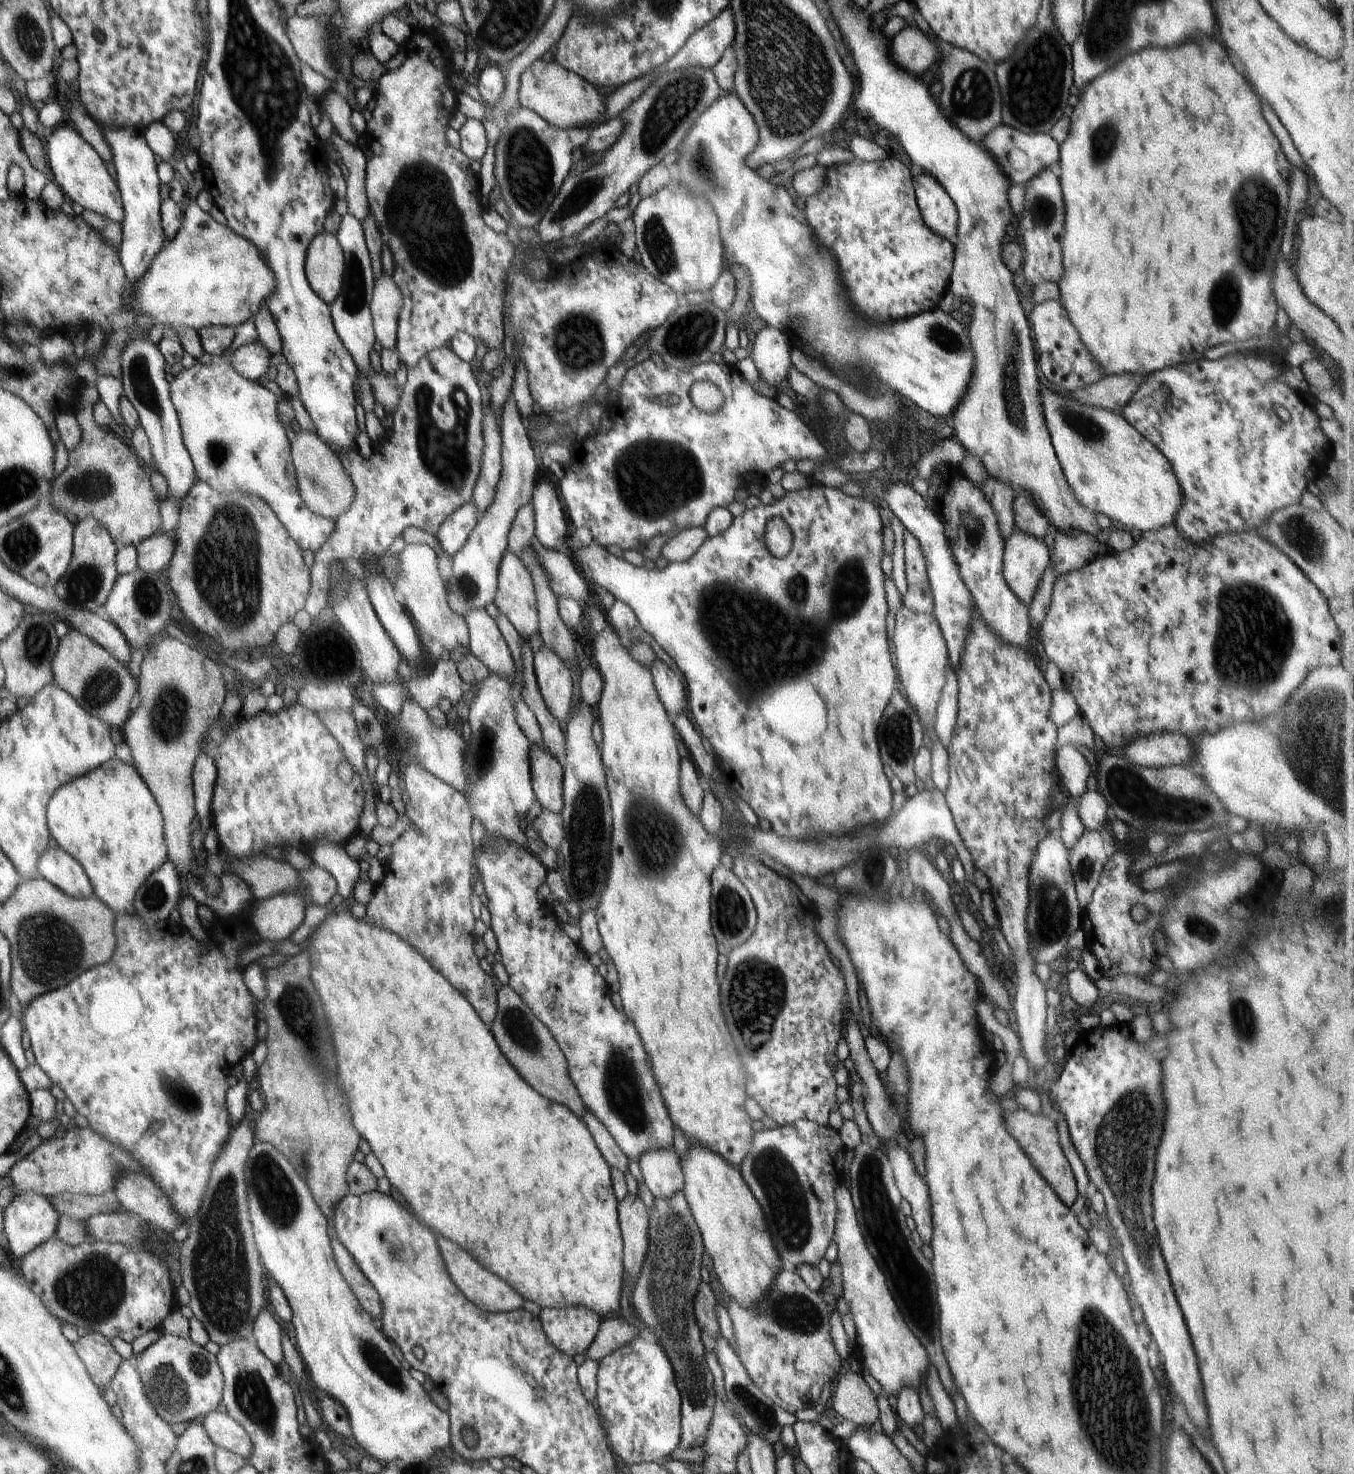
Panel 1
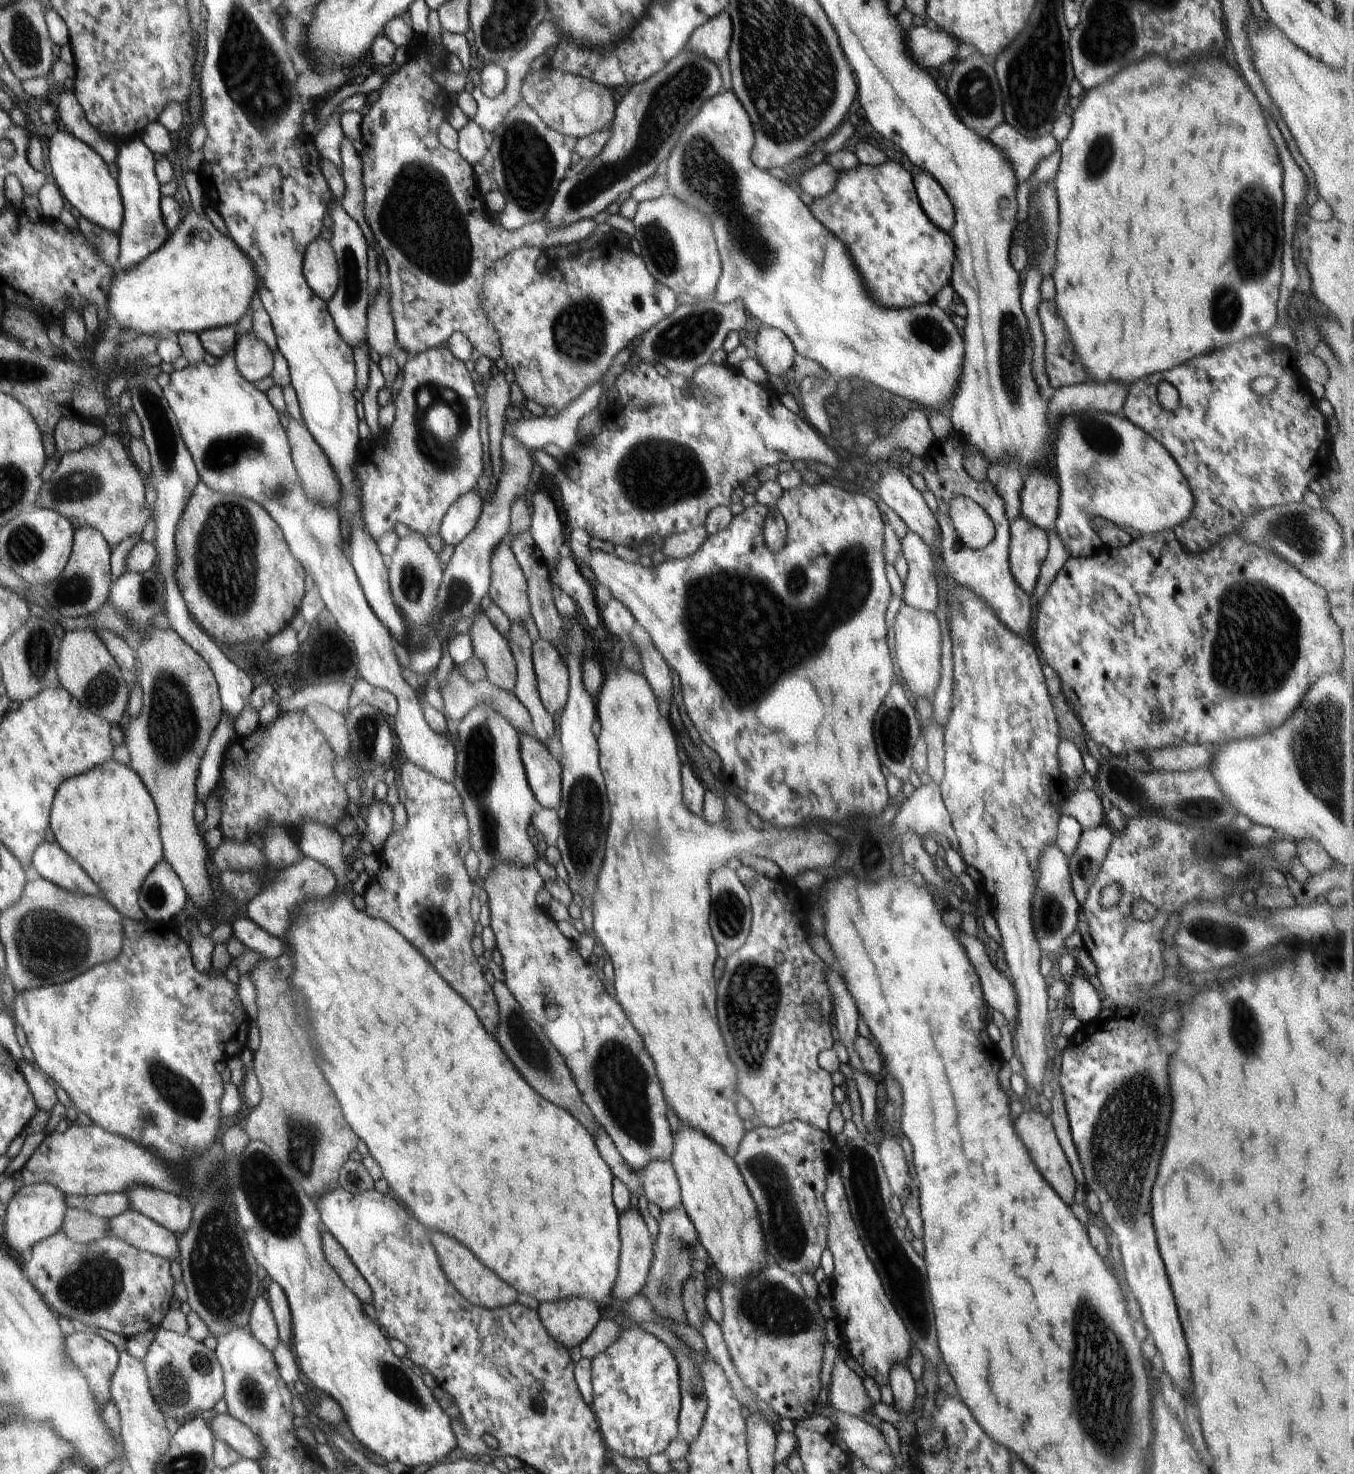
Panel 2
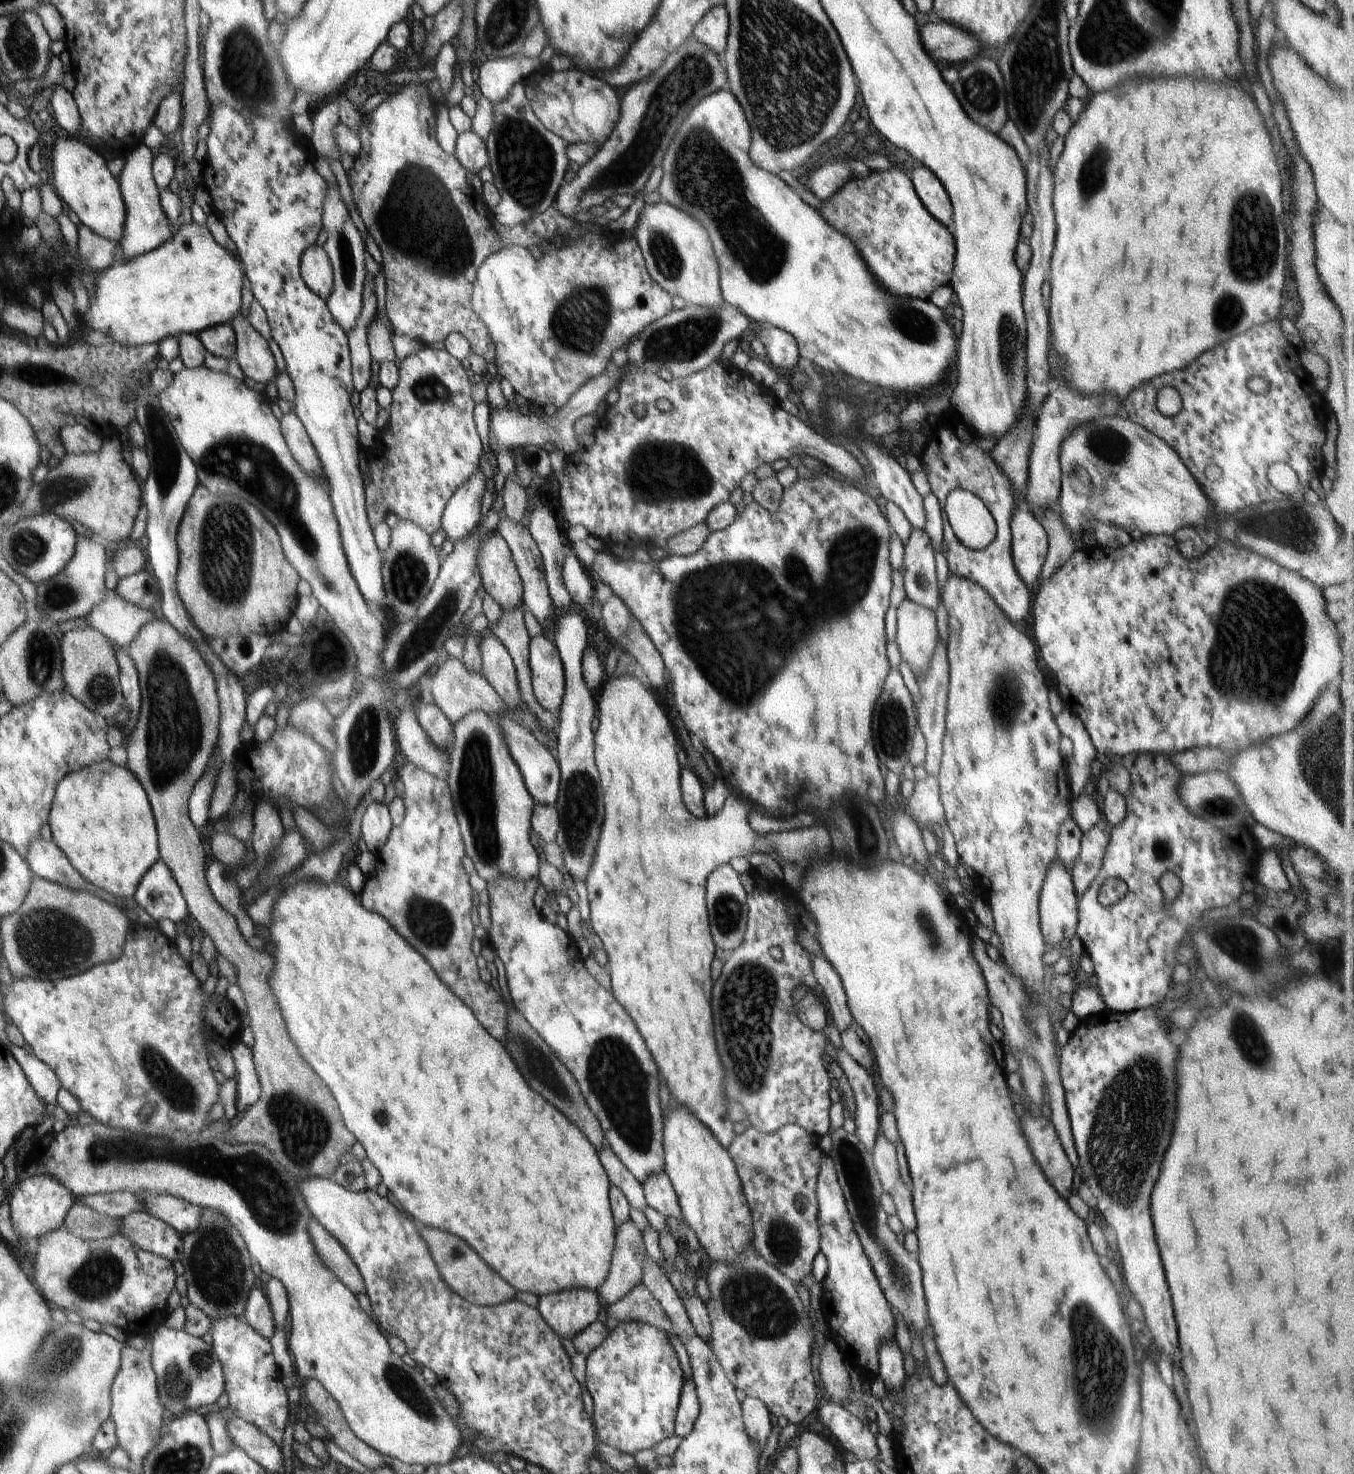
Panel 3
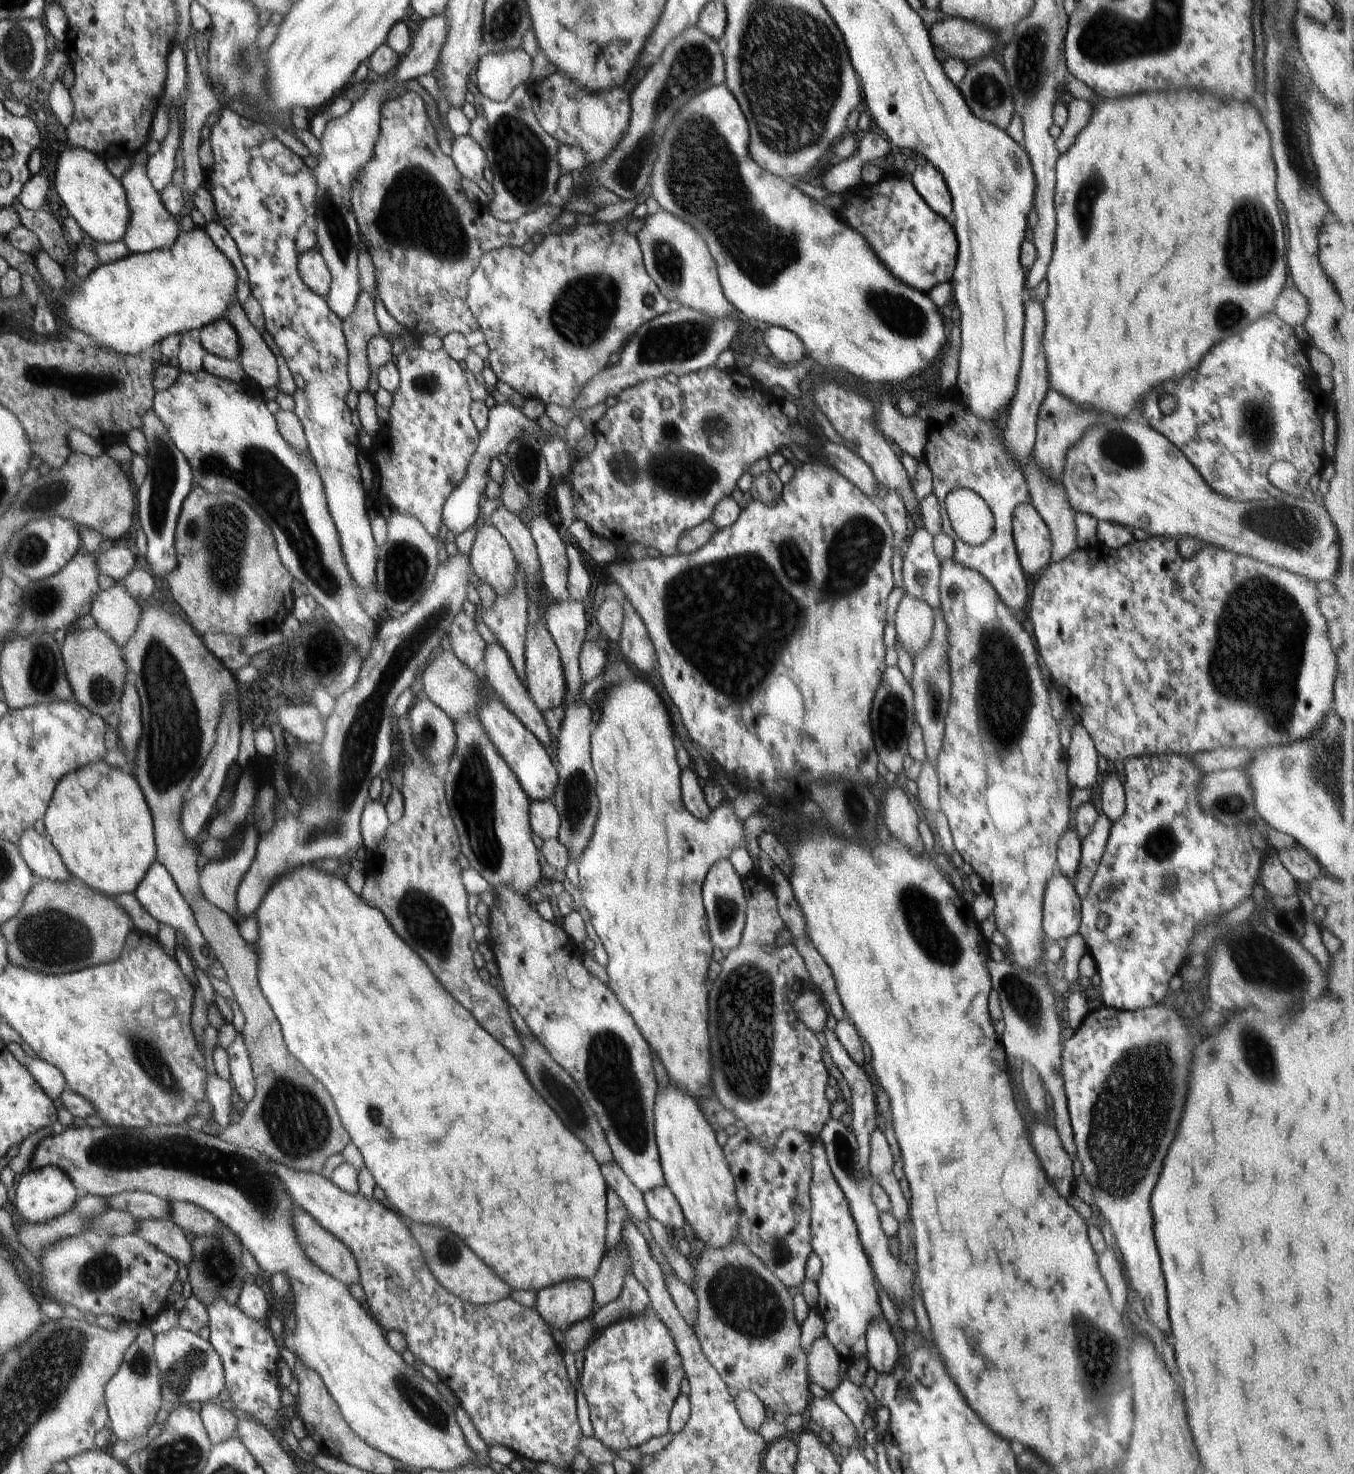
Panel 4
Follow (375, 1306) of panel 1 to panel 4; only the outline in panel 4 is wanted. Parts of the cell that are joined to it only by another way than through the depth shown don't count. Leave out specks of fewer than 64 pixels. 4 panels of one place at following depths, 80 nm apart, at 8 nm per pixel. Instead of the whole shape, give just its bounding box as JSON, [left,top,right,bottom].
[293,1206,359,1287]

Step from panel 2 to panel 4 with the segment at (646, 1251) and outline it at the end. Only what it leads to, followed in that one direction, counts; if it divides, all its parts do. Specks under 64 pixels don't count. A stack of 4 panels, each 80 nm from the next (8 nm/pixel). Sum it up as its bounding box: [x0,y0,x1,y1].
[590,1236,633,1307]

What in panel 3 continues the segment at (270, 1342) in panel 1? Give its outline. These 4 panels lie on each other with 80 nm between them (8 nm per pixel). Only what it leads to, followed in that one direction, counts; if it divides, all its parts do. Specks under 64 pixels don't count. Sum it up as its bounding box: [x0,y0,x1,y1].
[243,1286,276,1340]

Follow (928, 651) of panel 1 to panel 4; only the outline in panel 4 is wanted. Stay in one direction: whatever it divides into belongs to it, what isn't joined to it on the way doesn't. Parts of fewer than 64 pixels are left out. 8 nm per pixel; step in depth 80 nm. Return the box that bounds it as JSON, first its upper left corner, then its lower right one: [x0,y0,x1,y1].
[896,592,935,658]

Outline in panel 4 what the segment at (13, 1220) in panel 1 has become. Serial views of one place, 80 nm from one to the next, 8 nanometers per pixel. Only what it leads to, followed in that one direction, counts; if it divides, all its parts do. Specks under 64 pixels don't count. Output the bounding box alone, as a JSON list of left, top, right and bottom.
[14,1167,79,1225]

